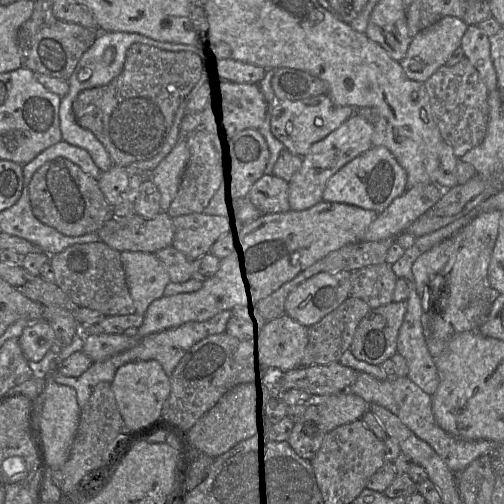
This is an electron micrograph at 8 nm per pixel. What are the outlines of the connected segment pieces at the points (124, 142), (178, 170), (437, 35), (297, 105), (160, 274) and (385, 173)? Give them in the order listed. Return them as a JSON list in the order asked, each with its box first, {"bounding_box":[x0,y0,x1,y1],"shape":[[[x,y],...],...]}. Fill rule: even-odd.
[{"bounding_box":[73,43,203,168],"shape":[[[142,43],[132,44],[126,53],[122,72],[104,86],[85,89],[73,101],[76,122],[91,131],[108,152],[112,165],[126,168],[158,155],[168,138],[174,116],[185,97],[203,77],[202,56],[171,52]]]},{"bounding_box":[149,139,189,213],"shape":[[[181,139],[149,174],[149,178],[160,192],[160,210],[162,212],[167,213],[177,194],[189,157],[188,145],[185,139]]]},{"bounding_box":[399,16,468,83],"shape":[[[445,16],[421,30],[409,44],[406,55],[399,61],[406,76],[424,83],[450,55],[460,47],[468,25],[460,18]]]},{"bounding_box":[270,94,354,157],"shape":[[[328,94],[301,100],[278,100],[270,109],[270,129],[286,150],[303,157],[312,144],[322,140],[354,114],[354,107],[335,105]]]},{"bounding_box":[120,251,170,316],"shape":[[[124,251],[120,252],[120,260],[136,313],[144,316],[149,305],[163,296],[164,289],[170,282],[168,273],[155,254]]]},{"bounding_box":[322,146,407,213],"shape":[[[372,146],[342,166],[327,181],[322,199],[344,202],[381,213],[398,196],[407,190],[407,175],[385,146]]]}]

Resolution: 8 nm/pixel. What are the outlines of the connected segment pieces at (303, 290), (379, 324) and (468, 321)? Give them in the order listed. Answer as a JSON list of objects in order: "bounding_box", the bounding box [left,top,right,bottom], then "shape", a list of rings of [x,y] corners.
[{"bounding_box":[285,271,351,327],"shape":[[[351,271],[320,272],[300,283],[285,302],[285,313],[310,327],[336,310],[351,292]]]},{"bounding_box":[349,302,407,365],"shape":[[[390,302],[372,308],[359,322],[349,350],[358,360],[380,365],[397,352],[398,332],[407,302]]]},{"bounding_box":[411,210,499,359],"shape":[[[499,210],[482,212],[450,238],[418,256],[411,270],[421,303],[421,326],[429,353],[436,359],[455,334],[477,330],[491,304],[487,273],[498,234]]]}]

